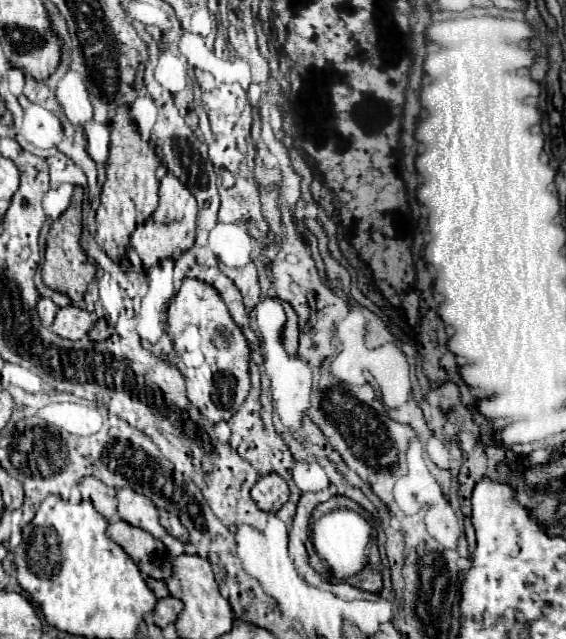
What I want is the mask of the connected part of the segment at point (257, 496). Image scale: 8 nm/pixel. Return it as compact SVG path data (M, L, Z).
M276 473L260 477L252 487L252 499L262 511L278 511L288 501L288 495L290 491L286 481Z

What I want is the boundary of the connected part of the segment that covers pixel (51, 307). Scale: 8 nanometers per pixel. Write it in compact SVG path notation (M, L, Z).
M40 297L40 301L38 301L38 315L40 315L40 321L42 321L44 327L52 325L56 311L58 311L58 305L52 299Z

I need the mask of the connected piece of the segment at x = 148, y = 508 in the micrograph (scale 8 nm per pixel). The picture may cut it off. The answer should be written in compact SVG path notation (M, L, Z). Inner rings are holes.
M122 487L122 489L116 489L116 495L118 495L118 515L120 519L124 519L126 523L134 525L134 527L140 527L148 533L152 533L156 539L164 541L164 545L170 549L170 555L176 557L176 555L182 555L184 553L184 545L170 537L158 523L158 513L156 513L156 507L152 503L152 499L128 489L128 487Z

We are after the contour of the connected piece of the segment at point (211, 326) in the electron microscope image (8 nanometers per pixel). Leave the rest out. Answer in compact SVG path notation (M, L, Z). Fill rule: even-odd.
M184 279L180 291L174 295L174 299L168 307L168 335L170 335L170 339L174 343L174 351L178 355L176 365L186 379L190 403L196 405L200 409L200 413L206 419L210 419L212 423L216 423L220 419L228 421L240 409L240 405L244 403L244 399L250 391L250 373L248 373L250 347L248 347L244 333L230 317L230 311L226 307L224 299L220 299L220 293L212 285L208 285L200 279Z

